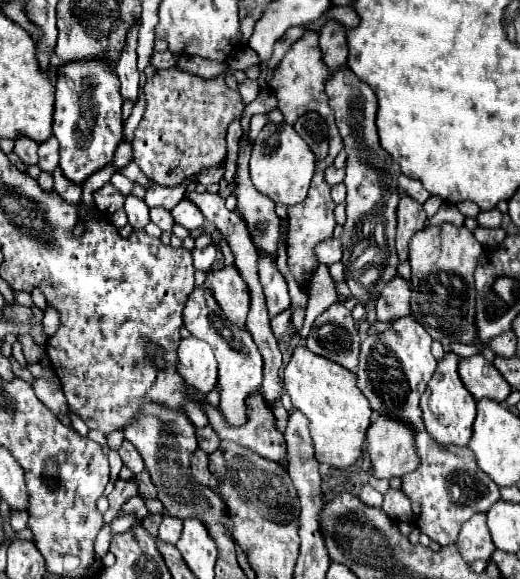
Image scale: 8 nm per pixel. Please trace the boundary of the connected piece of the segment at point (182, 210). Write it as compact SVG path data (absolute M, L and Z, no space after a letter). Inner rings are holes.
M181 199L173 209L171 215L175 219L175 223L183 225L187 231L197 231L203 225L203 213L199 213L199 209L195 209L195 203Z

